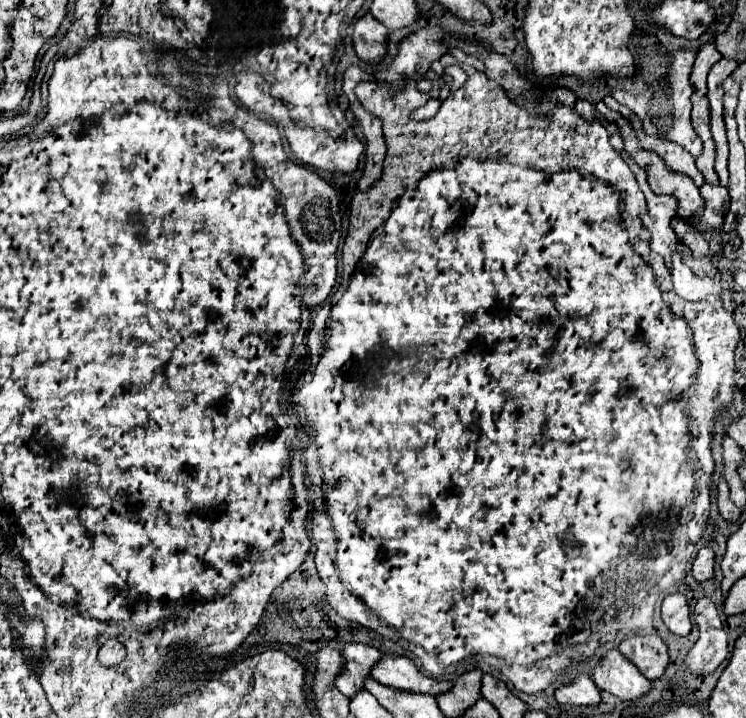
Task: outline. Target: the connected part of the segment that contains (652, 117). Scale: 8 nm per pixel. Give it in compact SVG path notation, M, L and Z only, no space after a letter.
M639 48L639 60L641 60L641 76L651 84L651 88L639 96L629 94L627 90L619 88L613 90L613 98L617 102L621 102L623 106L627 106L643 124L643 130L649 136L655 138L665 138L669 142L679 144L681 148L685 148L693 158L701 156L701 138L695 134L693 126L691 126L691 94L693 94L693 86L689 82L689 74L691 74L691 66L695 60L695 54L689 50L683 52L675 52L669 54L671 62L667 62L661 54L657 54L651 48Z

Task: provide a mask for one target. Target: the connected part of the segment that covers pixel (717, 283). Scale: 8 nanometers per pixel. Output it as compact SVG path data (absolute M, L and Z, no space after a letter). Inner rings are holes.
M673 256L673 276L656 277L655 284L663 294L663 300L669 304L669 308L676 316L677 314L677 298L683 302L690 302L687 300L703 300L709 294L719 296L721 294L721 280L719 278L697 278L681 260L679 256ZM673 278L673 285L672 285ZM677 296L677 298L671 298Z

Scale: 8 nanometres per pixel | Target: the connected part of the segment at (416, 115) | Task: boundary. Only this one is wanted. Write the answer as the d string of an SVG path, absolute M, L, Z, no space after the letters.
M427 102L427 106L415 108L415 110L411 112L411 118L421 122L421 120L425 120L425 118L431 118L435 112L437 112L437 102Z

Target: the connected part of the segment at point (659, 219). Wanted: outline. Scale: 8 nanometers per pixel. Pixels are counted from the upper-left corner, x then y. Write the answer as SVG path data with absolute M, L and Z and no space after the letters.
M635 168L635 176L639 186L643 188L643 194L647 198L647 216L641 216L643 228L651 232L649 246L653 252L661 254L667 260L667 266L671 268L671 254L679 248L679 238L675 230L671 228L671 220L677 216L677 200L673 196L657 196L647 186L647 176L641 168Z

